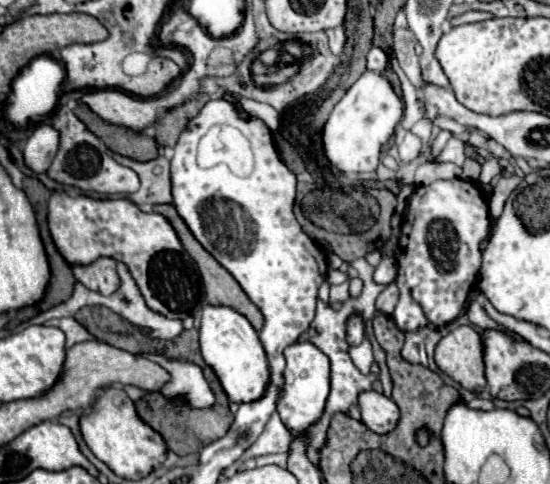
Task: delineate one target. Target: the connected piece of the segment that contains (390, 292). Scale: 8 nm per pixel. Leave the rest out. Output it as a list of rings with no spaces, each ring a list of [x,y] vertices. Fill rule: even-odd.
[[[390,282],[378,296],[376,300],[376,310],[382,314],[392,314],[394,306],[398,302],[398,286],[394,282]]]

